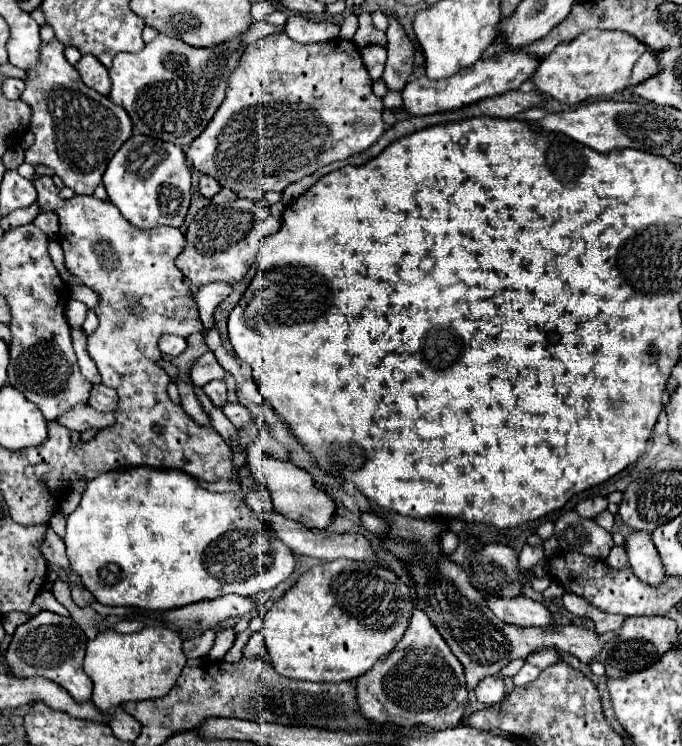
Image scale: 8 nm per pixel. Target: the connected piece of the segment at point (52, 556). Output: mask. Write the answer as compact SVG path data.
M52 530L46 532L44 544L42 544L42 554L44 554L44 558L46 558L50 564L54 564L54 566L58 566L60 570L64 570L66 576L68 576L68 580L70 580L72 584L84 588L82 580L78 578L78 574L76 574L76 572L72 570L72 566L70 566L70 560L68 560L68 556L66 556L66 548L64 548L64 544L62 544L62 538L56 536Z

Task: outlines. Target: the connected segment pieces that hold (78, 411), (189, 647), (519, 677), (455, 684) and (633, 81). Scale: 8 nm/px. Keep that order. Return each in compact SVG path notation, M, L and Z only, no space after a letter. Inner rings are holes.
M82 406L82 408L74 408L74 412L68 412L68 416L62 416L62 420L58 422L74 432L84 432L88 428L94 430L110 428L116 424L116 418L112 414L102 414L92 406Z
M206 630L206 634L198 636L196 640L186 640L184 642L184 654L188 658L202 658L210 652L212 644L214 644L214 638L216 638L216 630Z
M526 662L526 664L520 668L520 672L514 676L514 684L516 684L516 686L526 686L526 684L530 684L538 674L540 674L540 670L538 670L536 666L532 666L532 664Z
M418 608L412 612L410 624L394 652L386 654L370 672L356 680L356 698L358 710L366 720L398 728L462 726L468 704L462 664Z
M590 30L576 40L554 48L554 52L550 52L540 62L540 68L530 80L540 92L552 96L554 100L560 100L566 106L574 106L588 98L610 98L616 92L634 88L644 80L656 76L660 70L662 66L658 52L650 50L634 36L614 30Z

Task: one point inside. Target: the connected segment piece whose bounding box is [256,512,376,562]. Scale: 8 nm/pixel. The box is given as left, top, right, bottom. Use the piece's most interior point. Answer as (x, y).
(298, 538)

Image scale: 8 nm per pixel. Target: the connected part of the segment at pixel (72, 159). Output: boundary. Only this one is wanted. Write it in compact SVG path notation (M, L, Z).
M60 42L42 44L38 68L28 72L22 100L32 108L30 130L36 136L34 144L26 150L24 162L50 166L62 178L64 186L76 194L92 194L102 184L102 174L114 152L132 136L126 110L82 82L76 68L66 62Z

